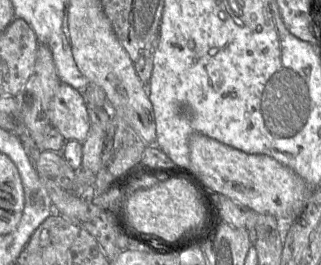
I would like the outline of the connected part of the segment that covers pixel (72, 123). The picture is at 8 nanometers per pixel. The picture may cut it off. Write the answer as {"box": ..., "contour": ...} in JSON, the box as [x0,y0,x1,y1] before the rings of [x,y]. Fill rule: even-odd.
{"box":[48,83,91,142],"contour":[[[60,83],[49,103],[48,118],[66,141],[84,142],[91,122],[83,92]]]}

